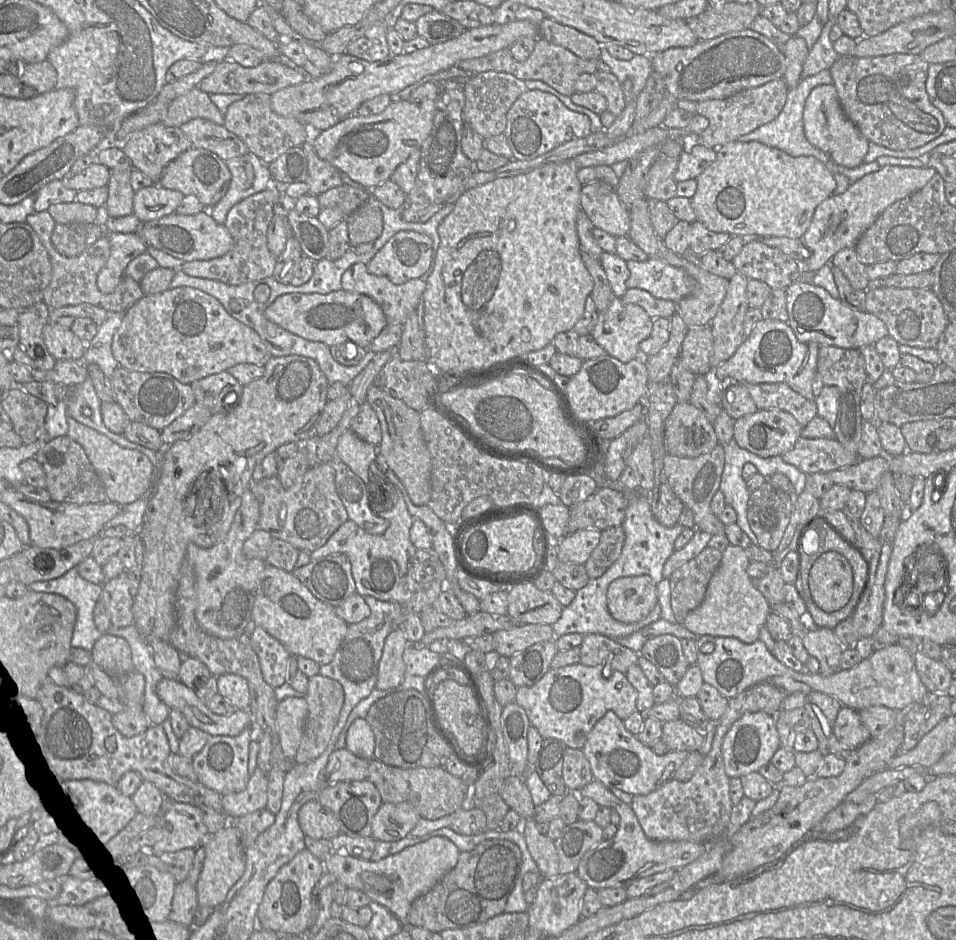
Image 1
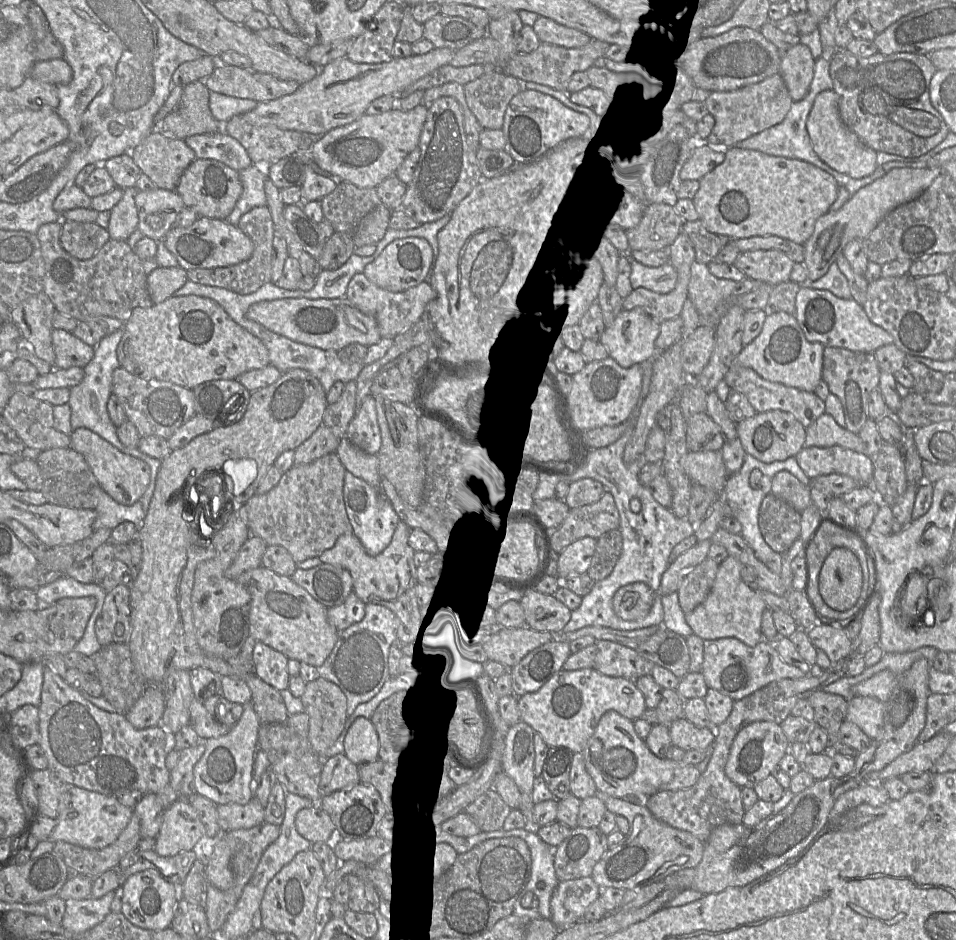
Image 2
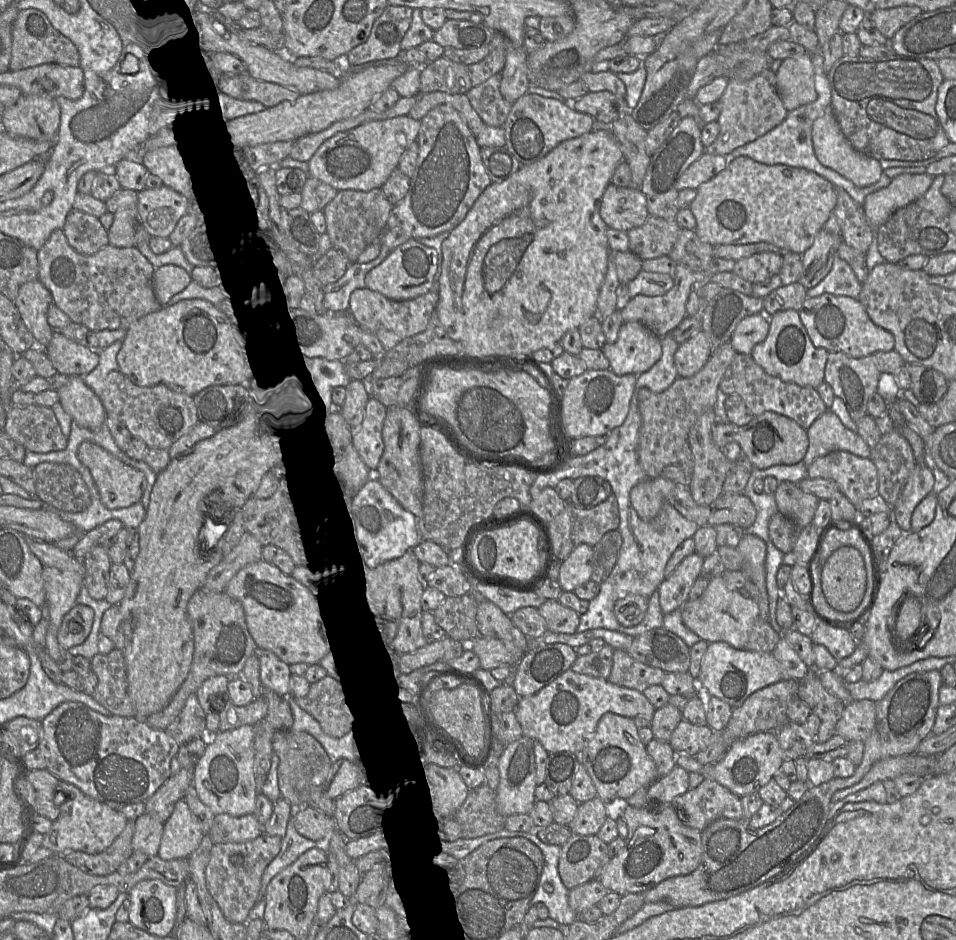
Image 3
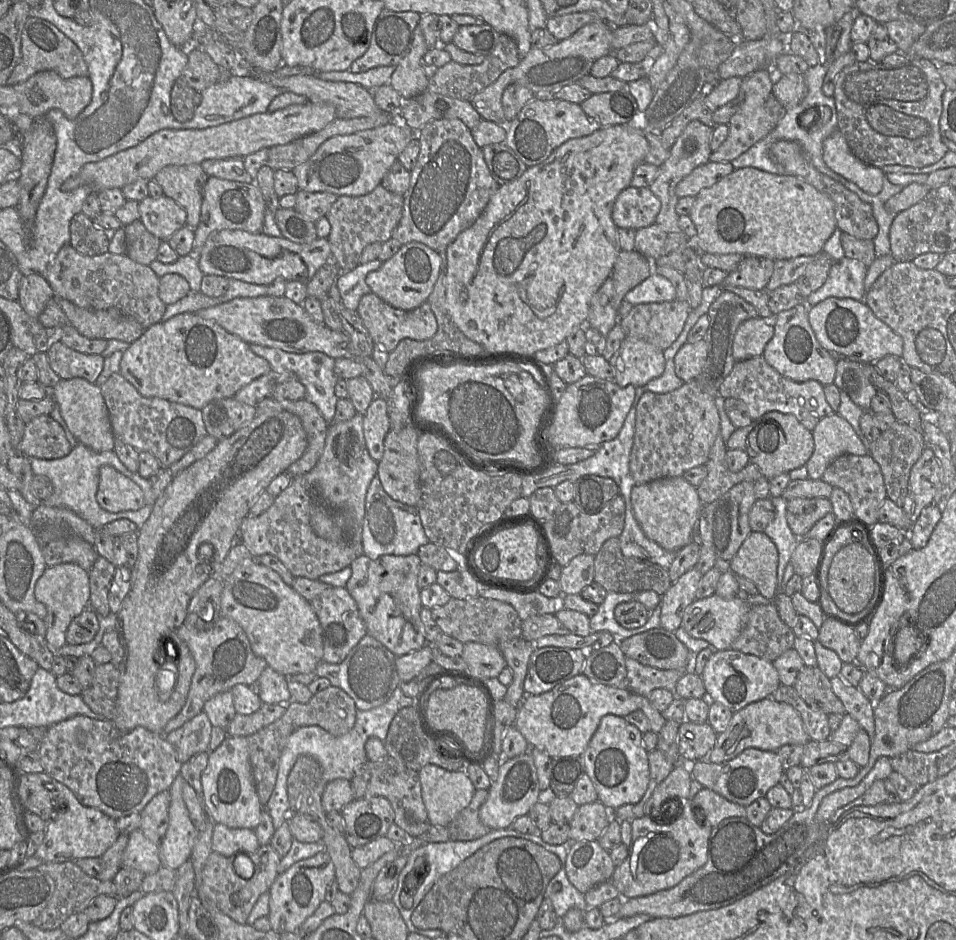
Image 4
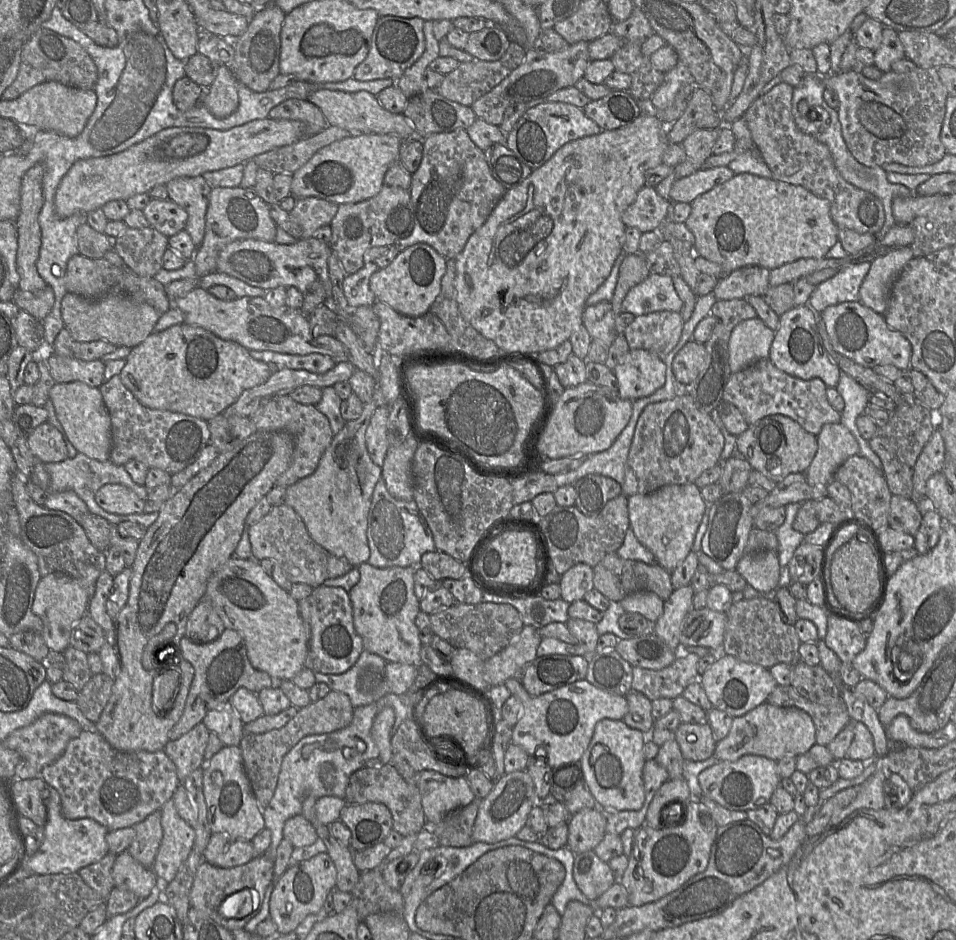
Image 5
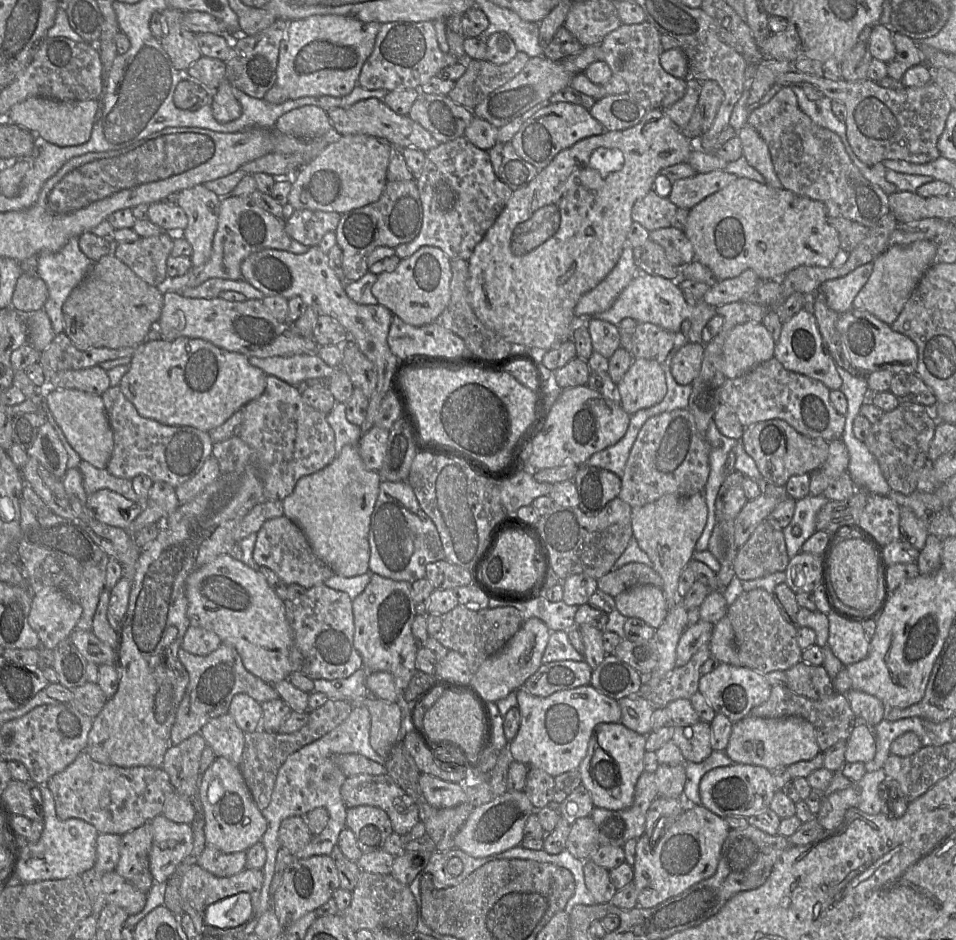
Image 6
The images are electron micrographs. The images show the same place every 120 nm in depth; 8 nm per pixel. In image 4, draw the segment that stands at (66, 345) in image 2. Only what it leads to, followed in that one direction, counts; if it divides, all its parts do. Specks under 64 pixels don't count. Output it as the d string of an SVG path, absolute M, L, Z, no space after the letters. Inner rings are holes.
M52 340L47 357L51 369L60 379L83 378L92 384L95 384L104 363L102 355L77 352L60 340Z

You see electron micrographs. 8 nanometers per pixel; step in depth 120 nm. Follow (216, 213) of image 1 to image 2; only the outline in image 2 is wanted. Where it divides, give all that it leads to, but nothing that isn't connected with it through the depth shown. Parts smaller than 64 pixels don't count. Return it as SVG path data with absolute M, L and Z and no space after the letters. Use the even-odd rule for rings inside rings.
M252 164L239 172L243 191L233 211L225 219L228 223L237 226L241 216L251 209L267 205L264 190L265 180L268 178L268 168L262 164Z

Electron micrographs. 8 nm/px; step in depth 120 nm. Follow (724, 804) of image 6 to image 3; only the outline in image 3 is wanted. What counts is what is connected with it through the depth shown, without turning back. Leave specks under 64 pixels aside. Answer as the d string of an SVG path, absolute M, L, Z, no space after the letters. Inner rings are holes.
M771 731L751 734L736 740L728 748L723 758L713 764L703 765L694 756L686 753L677 753L676 756L676 765L689 773L700 773L704 778L718 782L739 797L757 793L780 770L783 762L783 752L777 734Z

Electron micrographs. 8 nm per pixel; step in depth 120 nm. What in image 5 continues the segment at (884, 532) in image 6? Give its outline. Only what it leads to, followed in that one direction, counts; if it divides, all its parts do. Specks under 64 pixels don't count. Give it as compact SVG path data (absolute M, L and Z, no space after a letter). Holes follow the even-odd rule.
M853 455L836 470L833 480L840 482L850 491L850 514L872 527L878 534L889 527L888 514L892 494L882 470L876 468L867 458Z

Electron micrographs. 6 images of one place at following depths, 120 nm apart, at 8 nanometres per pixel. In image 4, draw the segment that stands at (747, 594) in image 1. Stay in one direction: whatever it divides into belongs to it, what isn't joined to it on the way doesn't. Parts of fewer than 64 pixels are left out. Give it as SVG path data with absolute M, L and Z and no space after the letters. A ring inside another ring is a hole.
M713 594L696 599L686 609L681 627L693 638L707 641L716 650L727 650L739 636L750 607L737 596L723 599Z

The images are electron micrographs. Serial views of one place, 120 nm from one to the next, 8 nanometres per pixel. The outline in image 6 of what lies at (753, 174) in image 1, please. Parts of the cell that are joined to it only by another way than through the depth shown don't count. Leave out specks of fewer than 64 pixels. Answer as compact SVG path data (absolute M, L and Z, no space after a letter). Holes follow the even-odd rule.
M738 177L735 181L723 189L707 196L693 208L691 208L689 210L684 232L693 245L695 260L709 268L718 281L737 277L745 270L753 270L762 281L781 280L791 270L799 266L831 266L838 251L841 249L838 232L828 223L828 214L823 202L808 197L799 196L785 188L776 189L766 183L762 184L753 179L745 177Z

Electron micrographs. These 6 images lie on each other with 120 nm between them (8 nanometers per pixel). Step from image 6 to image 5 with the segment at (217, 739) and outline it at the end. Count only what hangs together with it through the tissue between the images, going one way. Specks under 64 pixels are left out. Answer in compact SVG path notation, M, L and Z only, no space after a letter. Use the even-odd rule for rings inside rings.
M229 702L221 708L208 711L202 722L218 736L224 746L240 745L244 724Z

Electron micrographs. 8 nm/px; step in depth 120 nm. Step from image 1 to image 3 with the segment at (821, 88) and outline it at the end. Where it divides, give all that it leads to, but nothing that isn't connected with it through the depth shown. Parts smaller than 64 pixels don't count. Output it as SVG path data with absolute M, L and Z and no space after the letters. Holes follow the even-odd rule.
M832 107L825 109L812 127L812 142L814 152L821 164L836 171L858 187L866 187L876 183L883 172L880 162L875 158L856 151L844 136Z

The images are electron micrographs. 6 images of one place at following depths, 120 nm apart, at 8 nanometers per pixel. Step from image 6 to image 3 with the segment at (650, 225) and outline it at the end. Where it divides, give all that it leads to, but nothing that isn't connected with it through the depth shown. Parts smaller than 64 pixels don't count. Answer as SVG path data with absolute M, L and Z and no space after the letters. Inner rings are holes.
M610 183L605 189L600 216L608 228L628 232L643 225L649 215L646 196L639 188Z

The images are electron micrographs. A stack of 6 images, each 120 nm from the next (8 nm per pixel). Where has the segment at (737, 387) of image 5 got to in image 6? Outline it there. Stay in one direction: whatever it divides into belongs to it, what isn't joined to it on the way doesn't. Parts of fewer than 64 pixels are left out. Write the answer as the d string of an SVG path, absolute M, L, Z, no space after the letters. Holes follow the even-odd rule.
M773 357L738 378L726 379L721 391L721 403L737 415L744 428L759 422L780 419L806 437L831 442L842 439L845 416L833 407L829 393L829 388L822 382L786 370Z

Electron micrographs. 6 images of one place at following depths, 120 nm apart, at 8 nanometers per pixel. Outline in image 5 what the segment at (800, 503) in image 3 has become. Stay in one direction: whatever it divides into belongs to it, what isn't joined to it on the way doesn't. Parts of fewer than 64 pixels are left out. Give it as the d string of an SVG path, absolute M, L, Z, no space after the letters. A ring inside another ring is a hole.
M830 497L807 500L801 503L793 522L793 528L806 535L813 532L821 524L832 523L832 527L854 515L841 508Z

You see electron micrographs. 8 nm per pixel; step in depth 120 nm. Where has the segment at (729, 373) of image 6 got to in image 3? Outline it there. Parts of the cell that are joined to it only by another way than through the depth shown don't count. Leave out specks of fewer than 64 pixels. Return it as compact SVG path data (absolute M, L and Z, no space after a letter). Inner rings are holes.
M759 313L747 316L737 325L731 343L738 354L751 355L754 347L763 342L770 329L768 316L764 313Z

